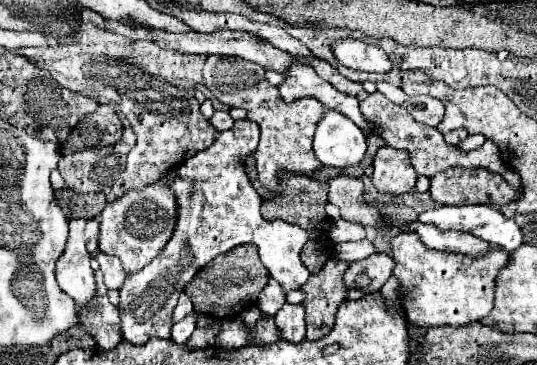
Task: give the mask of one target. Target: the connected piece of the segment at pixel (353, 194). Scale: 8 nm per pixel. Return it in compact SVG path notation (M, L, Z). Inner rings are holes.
M337 176L329 182L329 202L339 206L341 216L349 222L387 230L377 208L363 200L363 182L349 176Z

